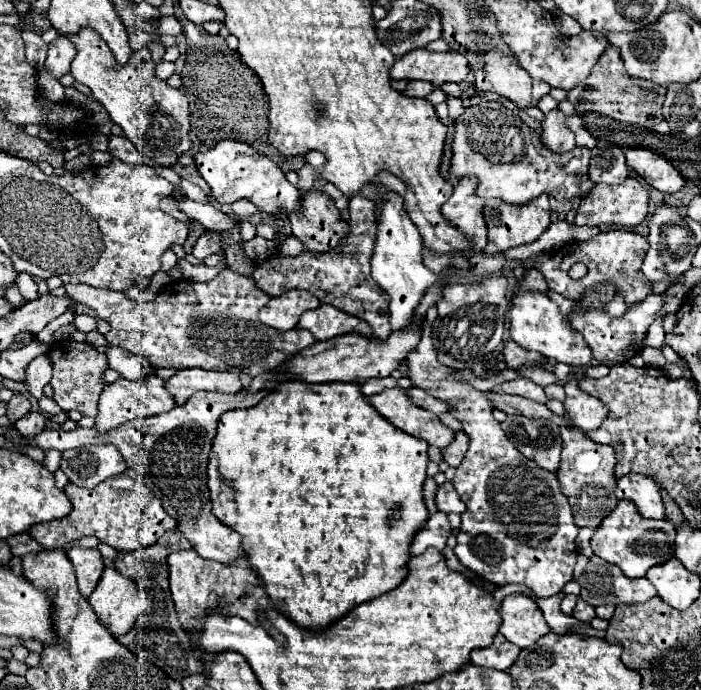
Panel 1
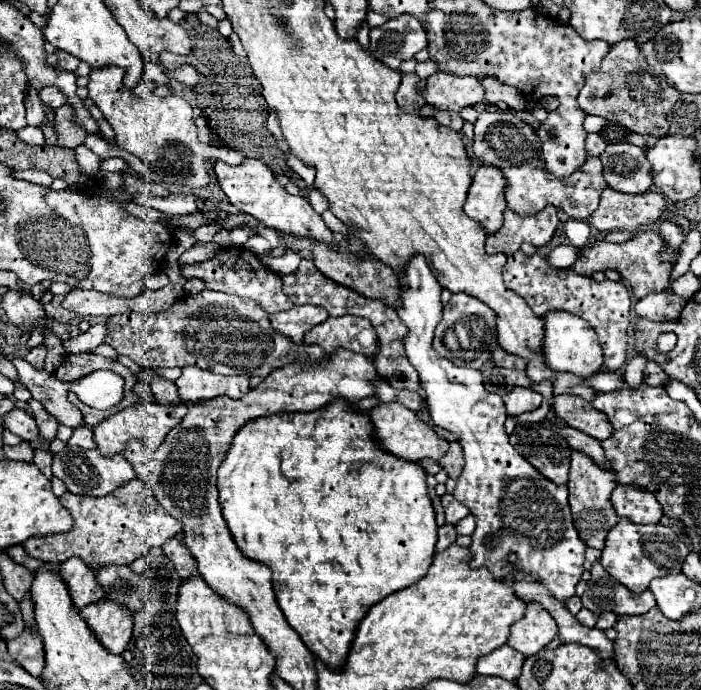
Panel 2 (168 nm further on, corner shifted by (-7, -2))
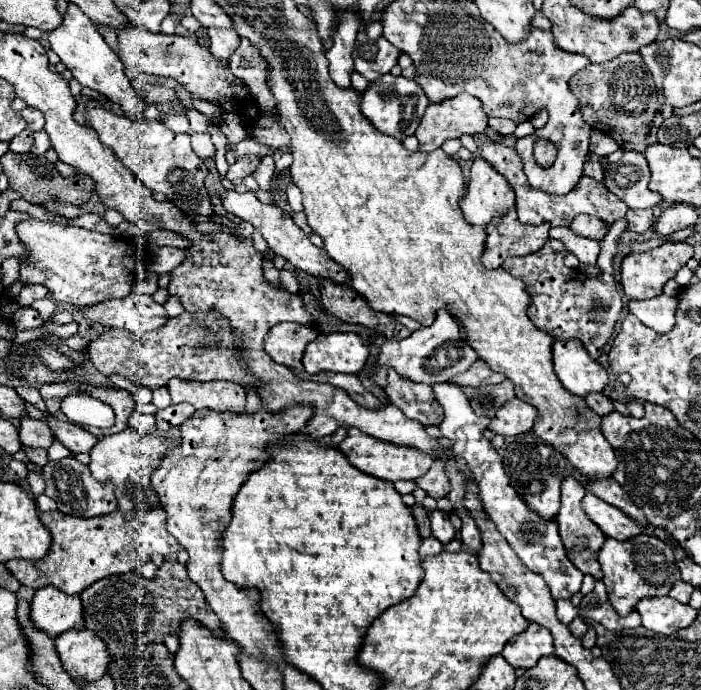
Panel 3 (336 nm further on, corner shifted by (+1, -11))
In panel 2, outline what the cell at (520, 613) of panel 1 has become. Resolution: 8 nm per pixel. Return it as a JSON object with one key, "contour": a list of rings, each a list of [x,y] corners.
{"contour":[[[526,603],[526,613],[520,621],[516,621],[510,629],[508,645],[522,655],[530,657],[532,653],[544,649],[558,633],[556,621],[550,613],[540,607],[540,603]]]}

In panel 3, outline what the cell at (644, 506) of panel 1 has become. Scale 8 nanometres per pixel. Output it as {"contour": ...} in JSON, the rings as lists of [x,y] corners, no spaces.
{"contour":[[[586,492],[582,500],[584,514],[608,536],[614,540],[630,540],[638,534],[642,534],[642,526],[630,520],[624,512],[620,512],[616,506],[606,504],[592,492]]]}

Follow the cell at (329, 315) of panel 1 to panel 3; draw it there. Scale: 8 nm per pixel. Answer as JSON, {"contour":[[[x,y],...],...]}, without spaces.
{"contour":[[[320,334],[308,344],[302,366],[308,374],[350,372],[358,374],[368,362],[368,348],[356,334]]]}

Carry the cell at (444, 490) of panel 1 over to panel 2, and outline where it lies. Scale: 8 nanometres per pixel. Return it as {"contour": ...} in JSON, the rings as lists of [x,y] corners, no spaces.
{"contour":[[[450,493],[442,495],[442,505],[444,505],[444,511],[446,511],[446,523],[452,523],[452,525],[456,525],[460,519],[464,519],[470,513],[470,509],[460,505]]]}

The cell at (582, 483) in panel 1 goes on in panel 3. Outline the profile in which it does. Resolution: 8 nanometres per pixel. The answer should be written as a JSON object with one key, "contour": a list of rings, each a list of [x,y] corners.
{"contour":[[[566,478],[562,484],[562,508],[556,516],[556,524],[558,524],[558,534],[562,538],[562,544],[566,548],[566,556],[568,560],[584,574],[590,574],[594,580],[602,580],[602,570],[598,564],[598,550],[602,548],[606,536],[596,530],[596,526],[592,524],[592,520],[588,520],[588,516],[584,516],[584,510],[580,510],[580,500],[584,498],[586,488],[576,480],[576,478]]]}

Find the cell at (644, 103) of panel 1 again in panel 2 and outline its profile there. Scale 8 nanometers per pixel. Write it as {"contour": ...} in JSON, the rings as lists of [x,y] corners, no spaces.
{"contour":[[[620,41],[612,45],[610,53],[604,57],[600,71],[592,73],[588,83],[584,83],[578,103],[586,113],[600,115],[612,125],[622,125],[634,133],[664,137],[668,135],[666,117],[678,97],[680,93],[644,63],[636,41]]]}

